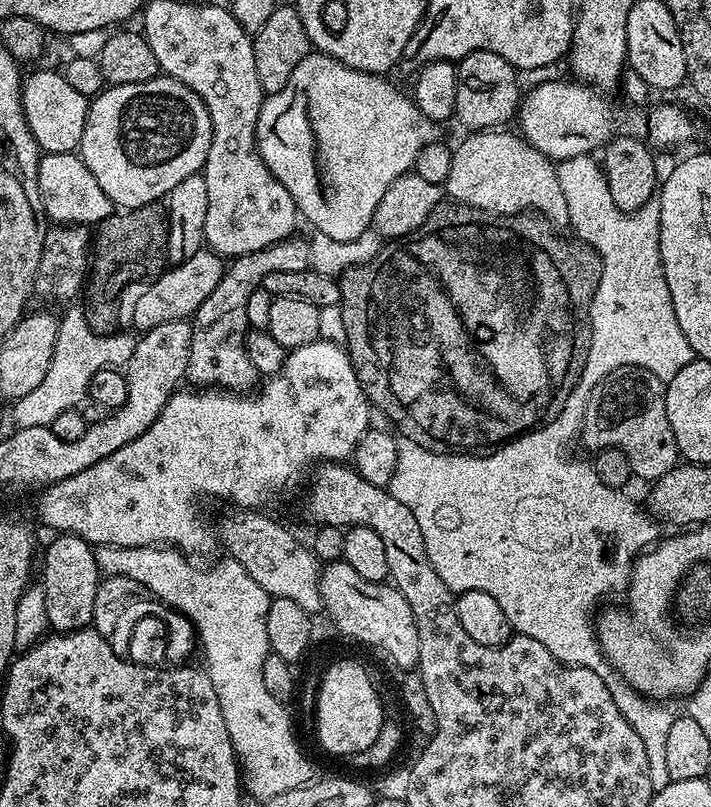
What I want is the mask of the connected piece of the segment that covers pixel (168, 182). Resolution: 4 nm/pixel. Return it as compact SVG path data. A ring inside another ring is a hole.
M161 74L150 78L150 82L105 87L88 105L86 130L82 134L78 155L90 174L94 174L98 186L106 190L113 205L127 210L163 201L174 186L182 182L182 178L197 175L206 162L211 137L210 114L202 98L198 98L190 86L178 82L173 76Z

